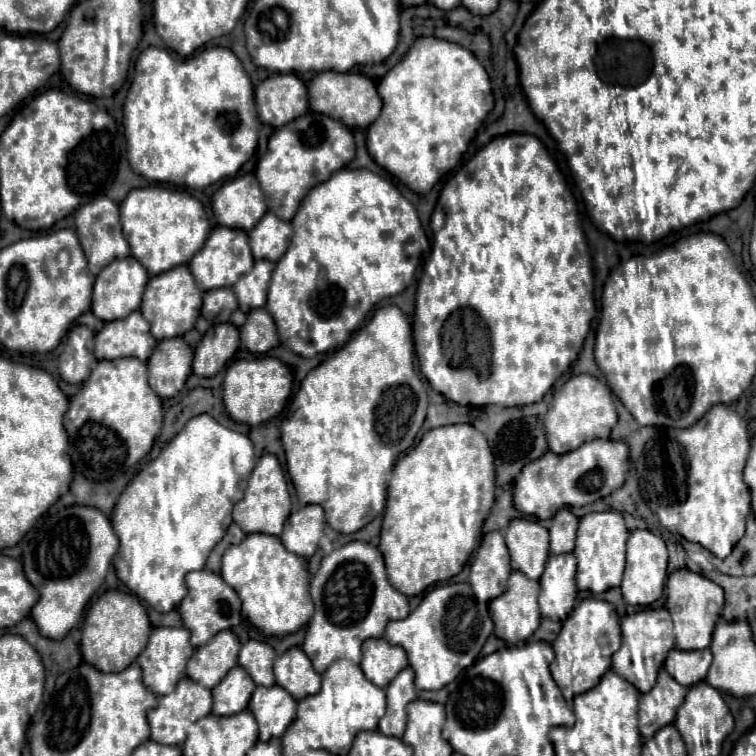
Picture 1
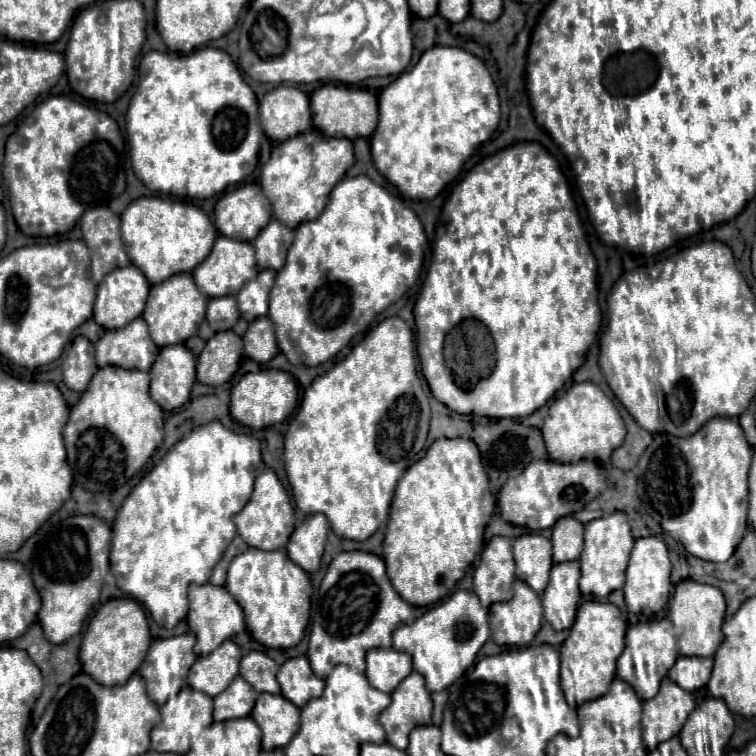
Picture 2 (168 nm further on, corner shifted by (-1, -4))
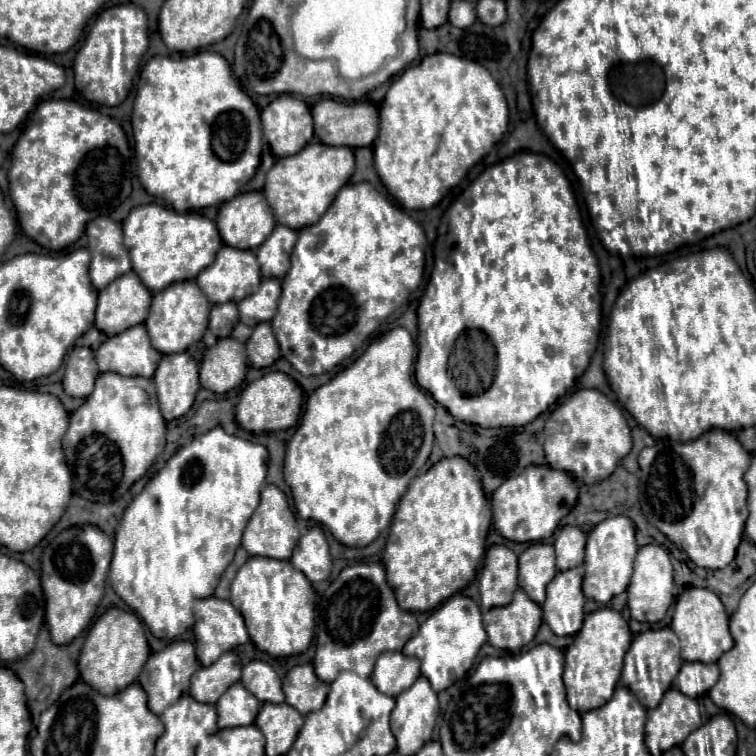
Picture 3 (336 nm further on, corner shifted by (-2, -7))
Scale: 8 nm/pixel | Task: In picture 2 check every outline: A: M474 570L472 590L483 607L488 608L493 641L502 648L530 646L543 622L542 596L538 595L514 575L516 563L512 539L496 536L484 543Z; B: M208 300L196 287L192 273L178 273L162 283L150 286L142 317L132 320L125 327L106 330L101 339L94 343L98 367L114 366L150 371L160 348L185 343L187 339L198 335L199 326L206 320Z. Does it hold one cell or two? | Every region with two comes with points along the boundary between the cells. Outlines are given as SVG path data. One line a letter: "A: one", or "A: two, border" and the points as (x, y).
A: two, border (515, 579), (511, 584), (511, 597), (506, 601), (493, 602), (487, 607)
B: two, border (142, 317), (146, 323), (150, 339), (159, 348)

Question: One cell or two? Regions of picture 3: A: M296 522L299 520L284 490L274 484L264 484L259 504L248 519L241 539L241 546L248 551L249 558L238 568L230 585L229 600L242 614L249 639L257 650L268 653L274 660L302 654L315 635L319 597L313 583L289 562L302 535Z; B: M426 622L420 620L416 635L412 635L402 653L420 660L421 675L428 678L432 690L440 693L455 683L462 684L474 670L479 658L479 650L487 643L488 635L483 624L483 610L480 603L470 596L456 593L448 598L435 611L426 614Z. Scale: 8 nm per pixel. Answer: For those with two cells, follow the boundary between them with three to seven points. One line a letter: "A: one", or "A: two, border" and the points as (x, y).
A: two, border (249, 557), (261, 555), (288, 560)
B: one

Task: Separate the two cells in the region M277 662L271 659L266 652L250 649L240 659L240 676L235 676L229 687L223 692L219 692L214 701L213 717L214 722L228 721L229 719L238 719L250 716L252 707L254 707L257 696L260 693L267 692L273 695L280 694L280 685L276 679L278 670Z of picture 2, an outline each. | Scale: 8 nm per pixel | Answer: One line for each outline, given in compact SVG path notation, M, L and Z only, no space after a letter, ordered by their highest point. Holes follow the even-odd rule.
M250 649L240 659L240 676L250 683L258 693L280 694L280 685L276 679L278 670L277 662L271 659L266 652Z
M235 676L229 687L219 692L214 701L214 722L228 721L250 716L259 696L258 691L242 676Z

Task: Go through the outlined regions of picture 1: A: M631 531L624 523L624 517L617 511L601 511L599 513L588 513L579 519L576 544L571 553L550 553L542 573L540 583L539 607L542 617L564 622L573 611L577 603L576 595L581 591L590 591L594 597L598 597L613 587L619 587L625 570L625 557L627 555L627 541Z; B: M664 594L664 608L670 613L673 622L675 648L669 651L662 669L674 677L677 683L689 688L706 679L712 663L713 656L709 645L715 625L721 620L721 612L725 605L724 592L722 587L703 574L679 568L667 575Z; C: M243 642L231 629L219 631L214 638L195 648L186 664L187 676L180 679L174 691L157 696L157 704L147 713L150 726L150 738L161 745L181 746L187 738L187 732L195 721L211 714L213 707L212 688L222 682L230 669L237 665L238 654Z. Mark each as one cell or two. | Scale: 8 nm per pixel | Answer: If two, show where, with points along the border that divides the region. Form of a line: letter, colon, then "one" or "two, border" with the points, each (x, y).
A: two, border (571, 552), (576, 562), (574, 580), (578, 590)
B: two, border (675, 648), (692, 649), (708, 648)
C: two, border (187, 676), (199, 682), (211, 690)

